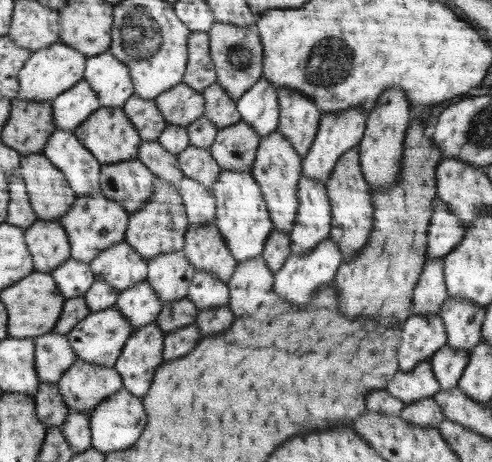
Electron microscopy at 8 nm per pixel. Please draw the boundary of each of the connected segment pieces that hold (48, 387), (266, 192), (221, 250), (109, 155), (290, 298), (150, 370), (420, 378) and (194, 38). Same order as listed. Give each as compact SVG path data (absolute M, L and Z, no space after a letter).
M41 383L40 390L32 398L37 404L38 420L46 428L61 428L69 412L58 384Z
M277 130L261 138L260 144L250 174L260 188L268 213L273 220L273 228L289 236L290 230L296 224L299 206L297 193L300 180L304 176L304 161L296 154L290 140L286 140Z
M216 220L204 226L192 226L185 235L185 247L182 248L186 260L196 270L214 274L220 282L228 282L237 270L238 262L221 238Z
M101 106L80 127L74 128L74 136L77 136L78 140L82 140L82 144L86 144L86 148L94 156L98 156L98 160L102 160L102 165L134 160L137 158L141 146L140 133L125 114L124 108L120 106L118 108Z
M328 238L316 250L308 252L306 256L288 256L284 266L278 272L273 273L272 291L276 290L276 294L282 300L286 300L290 306L304 306L314 298L312 294L320 286L332 284L342 263L341 250L337 248L337 245L333 244L332 238Z
M156 321L138 328L130 335L114 366L126 390L140 399L149 392L153 376L162 364L162 340L165 336Z
M420 362L414 370L402 372L399 370L386 384L386 390L396 398L400 398L406 404L418 402L422 398L433 398L436 392L440 392L440 384L434 376L430 362Z
M204 31L191 32L187 42L188 62L182 82L202 92L217 82L209 48L209 33Z

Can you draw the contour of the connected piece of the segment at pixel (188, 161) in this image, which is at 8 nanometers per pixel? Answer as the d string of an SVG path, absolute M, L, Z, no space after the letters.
M190 145L177 154L177 160L181 164L184 177L198 182L208 193L213 192L222 170L212 158L209 149Z

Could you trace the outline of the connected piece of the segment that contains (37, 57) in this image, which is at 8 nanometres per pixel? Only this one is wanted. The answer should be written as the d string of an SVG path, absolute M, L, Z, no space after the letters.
M61 41L54 42L48 48L36 50L30 56L28 62L25 63L25 66L22 67L22 70L18 71L20 90L16 97L18 100L28 100L28 102L53 100L56 96L69 91L82 78L85 78L86 62L88 62L88 58L82 52L78 52L76 48L72 48L72 46L68 46Z

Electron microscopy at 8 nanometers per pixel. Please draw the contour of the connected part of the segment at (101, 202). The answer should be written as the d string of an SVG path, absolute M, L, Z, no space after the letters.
M101 192L93 196L78 197L66 216L57 222L62 225L68 234L69 244L72 246L72 257L80 262L93 262L102 251L110 249L125 240L128 230L129 214L116 202L104 197Z

